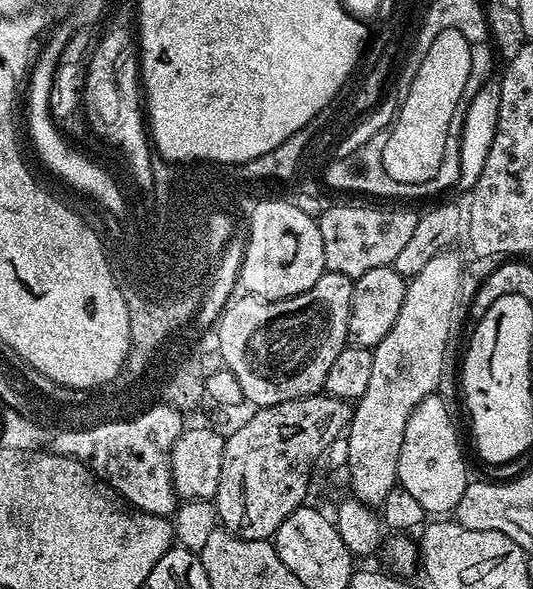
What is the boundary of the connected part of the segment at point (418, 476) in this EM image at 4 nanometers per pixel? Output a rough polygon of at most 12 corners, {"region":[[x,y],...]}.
{"region":[[431,395],[404,427],[398,485],[428,515],[468,483],[451,406]]}

